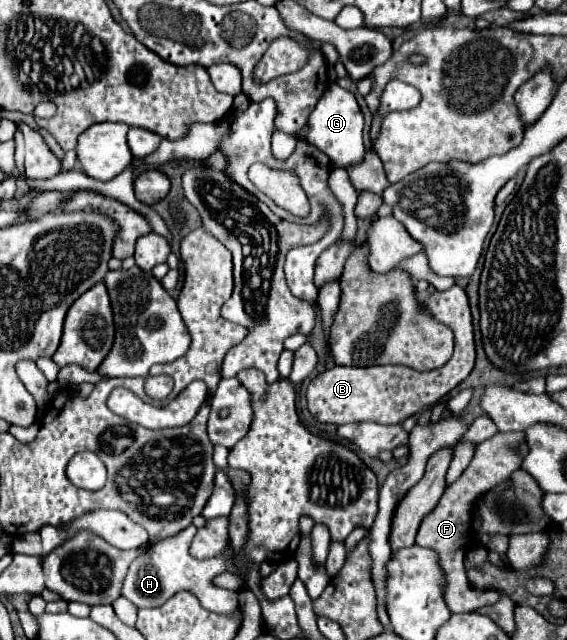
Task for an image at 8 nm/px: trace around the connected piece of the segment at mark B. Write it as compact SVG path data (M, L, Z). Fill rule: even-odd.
M454 285L448 291L436 291L424 301L428 313L432 313L440 323L448 325L456 337L454 357L436 371L414 371L402 365L380 365L380 367L332 367L320 373L308 391L310 411L318 421L382 421L382 423L402 423L406 417L420 413L422 409L438 403L448 395L458 383L462 383L476 361L474 327L468 295L462 287Z

